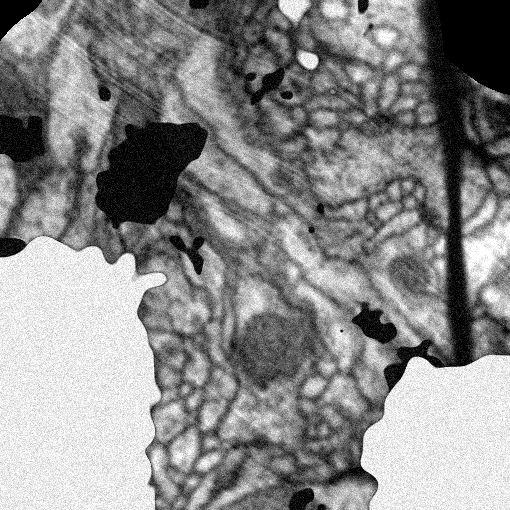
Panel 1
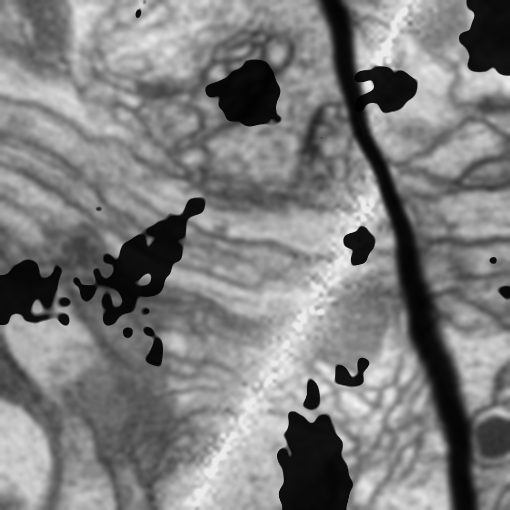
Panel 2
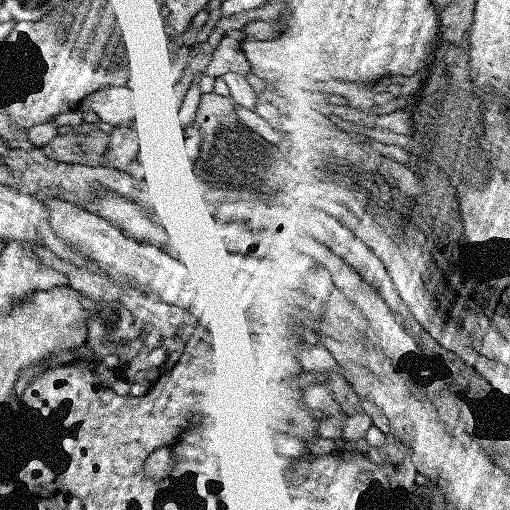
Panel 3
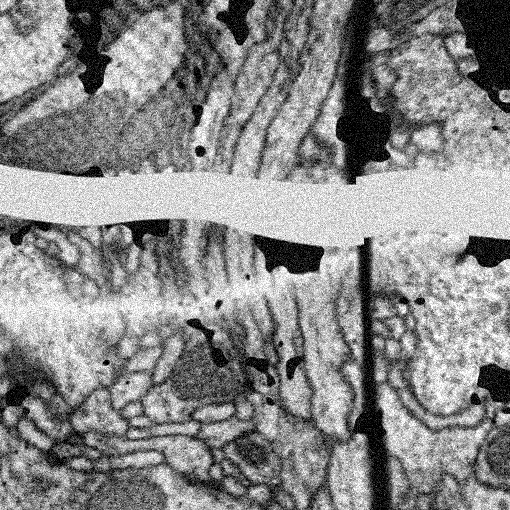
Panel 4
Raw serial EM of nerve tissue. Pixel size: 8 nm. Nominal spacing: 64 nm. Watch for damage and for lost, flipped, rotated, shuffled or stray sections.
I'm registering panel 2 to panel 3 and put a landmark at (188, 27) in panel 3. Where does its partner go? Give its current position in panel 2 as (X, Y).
(423, 436)

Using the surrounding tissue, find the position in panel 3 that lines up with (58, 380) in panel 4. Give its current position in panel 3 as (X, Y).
(278, 43)

